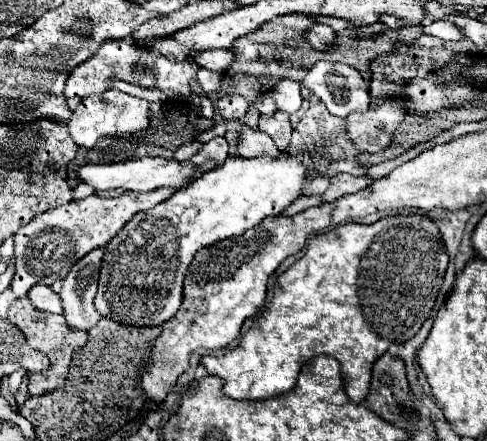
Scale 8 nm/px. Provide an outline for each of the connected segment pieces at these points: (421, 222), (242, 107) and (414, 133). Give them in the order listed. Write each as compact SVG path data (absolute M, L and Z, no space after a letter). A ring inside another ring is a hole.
M418 215L386 217L372 225L346 223L332 231L312 235L304 257L278 277L270 309L264 309L254 319L240 345L222 357L202 357L200 363L206 367L208 375L222 379L224 395L232 399L270 399L288 393L288 389L296 385L300 367L308 359L328 355L342 367L348 399L362 403L368 395L374 361L384 355L390 345L412 339L430 315L446 265L448 255L436 223Z
M222 95L218 99L218 109L224 119L240 119L248 111L248 101L240 95Z
M470 107L466 109L450 109L450 111L440 111L440 113L410 113L402 121L402 125L396 129L392 141L388 147L384 147L378 153L362 153L360 155L360 165L376 165L388 159L394 159L396 155L404 153L406 149L414 147L420 141L430 141L438 133L450 129L452 125L470 119Z

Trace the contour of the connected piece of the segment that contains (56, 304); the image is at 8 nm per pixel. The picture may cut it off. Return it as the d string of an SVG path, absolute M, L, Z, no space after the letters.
M34 285L28 293L28 299L32 301L32 305L40 311L50 311L50 313L58 313L62 315L64 309L62 309L62 301L60 301L60 295L52 291L52 287L48 285Z

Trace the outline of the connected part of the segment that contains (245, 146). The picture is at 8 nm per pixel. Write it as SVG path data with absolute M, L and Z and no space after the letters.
M242 123L242 131L238 135L238 153L242 157L254 157L256 153L278 153L278 147L266 133Z

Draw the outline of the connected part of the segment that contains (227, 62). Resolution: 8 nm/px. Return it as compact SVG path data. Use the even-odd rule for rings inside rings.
M208 49L200 53L200 65L218 73L224 73L236 59L232 49Z

